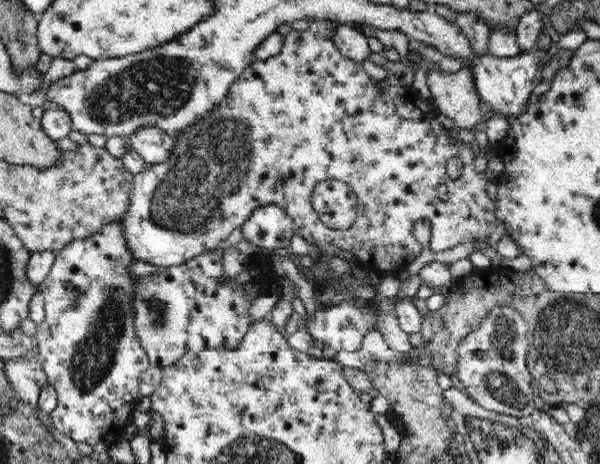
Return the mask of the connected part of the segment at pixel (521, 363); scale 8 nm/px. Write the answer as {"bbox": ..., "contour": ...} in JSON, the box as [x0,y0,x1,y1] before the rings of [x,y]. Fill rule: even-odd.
{"bbox":[456,305,535,418],"contour":[[[502,305],[492,308],[479,328],[460,343],[456,374],[468,395],[478,405],[517,418],[528,417],[535,410],[530,387],[533,377],[527,368],[527,329],[527,321],[522,313]]]}

